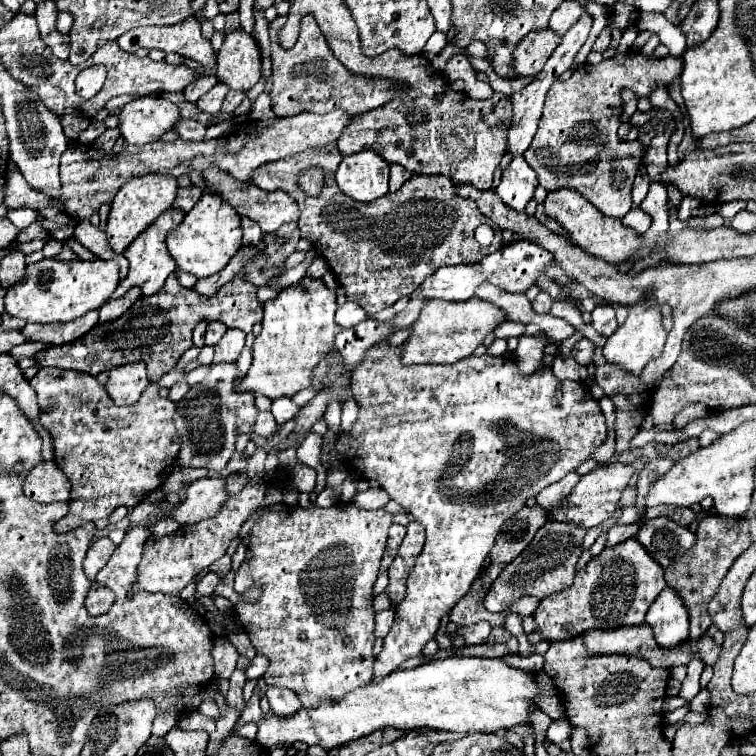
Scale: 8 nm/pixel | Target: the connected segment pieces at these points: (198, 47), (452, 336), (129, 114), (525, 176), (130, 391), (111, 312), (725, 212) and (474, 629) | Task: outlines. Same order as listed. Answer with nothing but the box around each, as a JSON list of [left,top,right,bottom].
[[118,16,216,70],[402,298,504,364],[118,96,180,144],[494,156,538,210],[98,362,150,406],[100,286,142,322],[716,200,746,220],[456,622,492,646]]

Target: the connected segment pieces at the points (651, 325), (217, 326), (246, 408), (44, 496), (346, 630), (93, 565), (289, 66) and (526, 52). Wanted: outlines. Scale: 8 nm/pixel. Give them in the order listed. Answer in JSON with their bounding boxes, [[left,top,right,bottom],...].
[[604,290,666,376],[204,322,226,346],[174,364,256,472],[24,462,70,502],[234,502,392,708],[84,538,114,580],[270,14,394,118],[514,30,560,76]]

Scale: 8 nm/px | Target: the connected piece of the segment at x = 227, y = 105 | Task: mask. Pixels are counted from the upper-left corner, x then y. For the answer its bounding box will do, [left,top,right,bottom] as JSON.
[222,90,246,114]

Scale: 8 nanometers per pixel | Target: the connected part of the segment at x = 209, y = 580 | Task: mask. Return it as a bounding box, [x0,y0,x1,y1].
[196,572,220,598]

